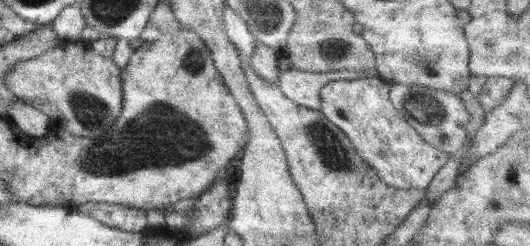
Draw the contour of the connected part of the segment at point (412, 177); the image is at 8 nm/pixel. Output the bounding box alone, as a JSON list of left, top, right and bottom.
[320,76,449,192]

